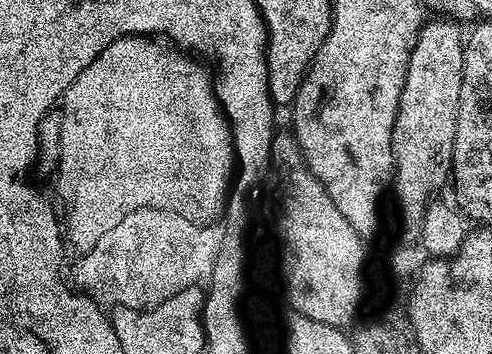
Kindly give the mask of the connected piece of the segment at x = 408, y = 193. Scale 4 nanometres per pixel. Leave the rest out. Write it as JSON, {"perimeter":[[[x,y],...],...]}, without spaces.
{"perimeter":[[[433,17],[419,31],[417,45],[410,54],[405,86],[398,102],[391,144],[399,155],[399,197],[405,207],[407,221],[415,223],[421,215],[423,199],[435,189],[447,169],[451,141],[456,136],[457,105],[460,103],[461,77],[464,69],[463,32],[454,20]]]}

